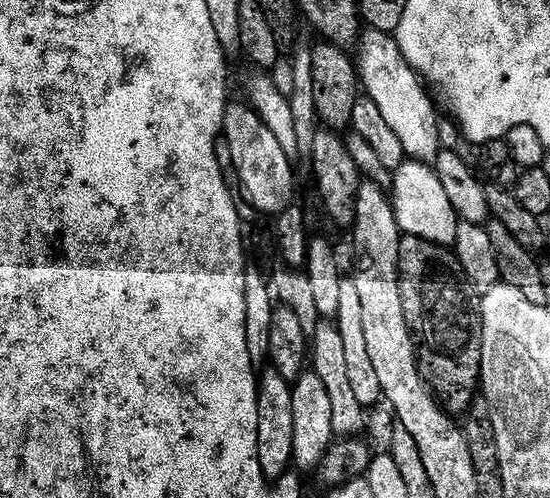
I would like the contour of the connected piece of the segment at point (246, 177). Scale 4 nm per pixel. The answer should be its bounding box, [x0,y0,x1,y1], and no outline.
[221,101,294,216]

